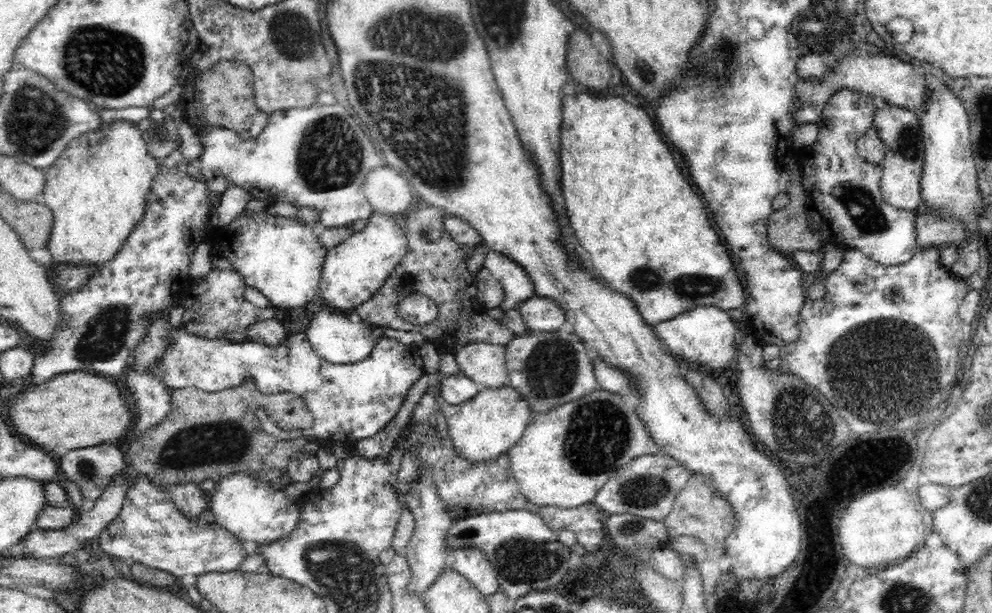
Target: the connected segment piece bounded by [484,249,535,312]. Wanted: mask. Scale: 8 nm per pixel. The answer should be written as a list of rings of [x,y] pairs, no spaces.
[[[489,249],[484,257],[485,268],[502,285],[504,300],[499,308],[504,312],[517,308],[535,295],[532,281],[528,279],[524,268],[501,252]]]

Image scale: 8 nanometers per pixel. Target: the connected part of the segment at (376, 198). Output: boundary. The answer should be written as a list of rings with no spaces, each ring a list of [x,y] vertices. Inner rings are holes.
[[[386,165],[365,176],[363,191],[372,209],[395,217],[410,210],[417,198],[402,172]]]

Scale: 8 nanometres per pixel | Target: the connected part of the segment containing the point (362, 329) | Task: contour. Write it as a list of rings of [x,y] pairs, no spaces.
[[[320,310],[309,322],[306,336],[308,343],[312,346],[321,359],[330,364],[350,364],[366,358],[372,353],[372,348],[380,338],[386,338],[380,325],[370,325],[355,316],[344,316],[339,311]]]

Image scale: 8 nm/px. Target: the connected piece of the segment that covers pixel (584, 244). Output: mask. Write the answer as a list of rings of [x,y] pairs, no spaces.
[[[578,90],[578,94],[561,97],[558,182],[569,224],[597,276],[612,284],[616,292],[631,297],[640,315],[652,326],[696,305],[715,305],[729,312],[747,300],[736,268],[708,218],[705,202],[684,178],[664,139],[650,122],[648,112],[626,102],[622,93],[596,98],[596,94]]]

